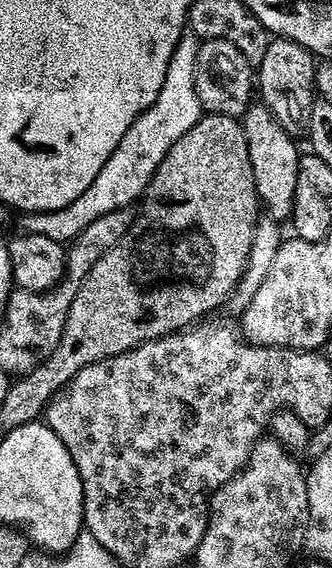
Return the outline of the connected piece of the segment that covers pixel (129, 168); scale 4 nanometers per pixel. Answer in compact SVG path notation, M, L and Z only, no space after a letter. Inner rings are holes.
M169 97L169 101L160 101L157 98L152 107L138 116L132 127L124 133L123 139L108 157L107 163L79 198L65 208L22 216L22 230L43 234L52 241L67 243L77 238L95 219L113 210L130 206L133 203L131 201L136 198L138 200L144 194L146 186L170 147L200 121L202 116L199 97L189 97L189 101L185 101L185 97L177 97L177 101L173 101L173 97ZM173 105L177 105L177 109L173 109ZM185 105L193 105L193 109L185 109Z

